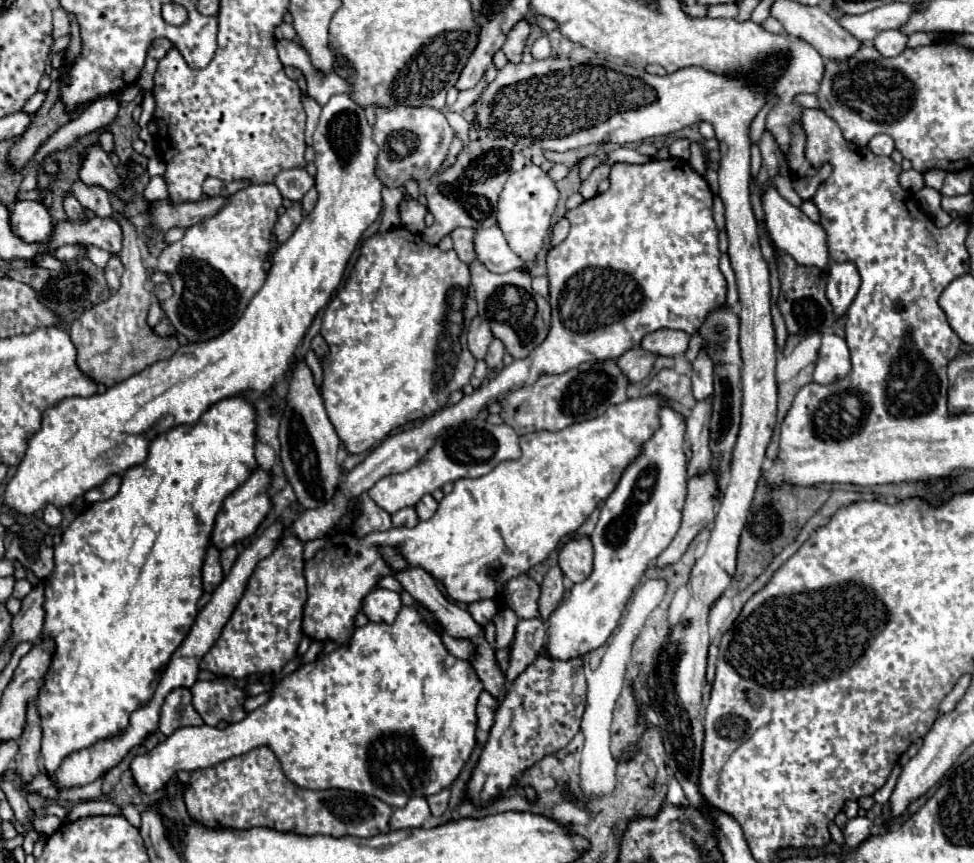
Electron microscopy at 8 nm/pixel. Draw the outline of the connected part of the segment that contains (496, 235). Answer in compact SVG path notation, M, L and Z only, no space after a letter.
M497 225L477 229L475 251L477 259L493 273L507 273L525 267L525 261L517 253L513 253L513 249L509 247L505 235Z

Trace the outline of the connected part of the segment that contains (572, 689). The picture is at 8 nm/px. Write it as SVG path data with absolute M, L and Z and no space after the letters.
M541 653L541 657L509 685L505 701L499 703L489 741L467 783L469 797L477 805L487 805L491 799L505 793L511 781L525 769L545 755L563 749L579 731L585 697L587 681L583 661L571 659L569 663L557 663L555 659L545 659L545 653Z

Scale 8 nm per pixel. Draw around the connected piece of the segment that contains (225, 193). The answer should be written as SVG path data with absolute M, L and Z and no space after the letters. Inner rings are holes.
M209 177L209 179L203 183L203 191L205 191L205 195L209 195L209 197L229 197L229 195L233 195L235 191L239 191L239 189L243 189L243 187L247 187L247 185L249 185L249 183L245 183L245 181L225 183L225 181L221 181L221 179Z

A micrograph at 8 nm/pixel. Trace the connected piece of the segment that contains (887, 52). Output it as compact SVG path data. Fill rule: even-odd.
M897 29L893 31L883 31L881 35L877 35L877 39L873 39L875 49L883 55L883 57L895 57L905 49L907 37L901 35Z

